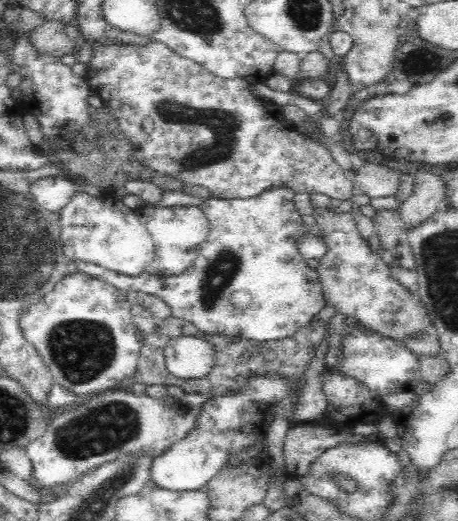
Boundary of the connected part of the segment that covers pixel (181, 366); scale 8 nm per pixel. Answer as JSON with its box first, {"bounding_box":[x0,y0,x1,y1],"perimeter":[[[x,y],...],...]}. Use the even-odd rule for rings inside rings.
{"bounding_box":[164,337,214,379],"perimeter":[[[200,337],[168,340],[164,347],[166,368],[176,378],[195,379],[207,375],[214,362],[214,349]]]}

